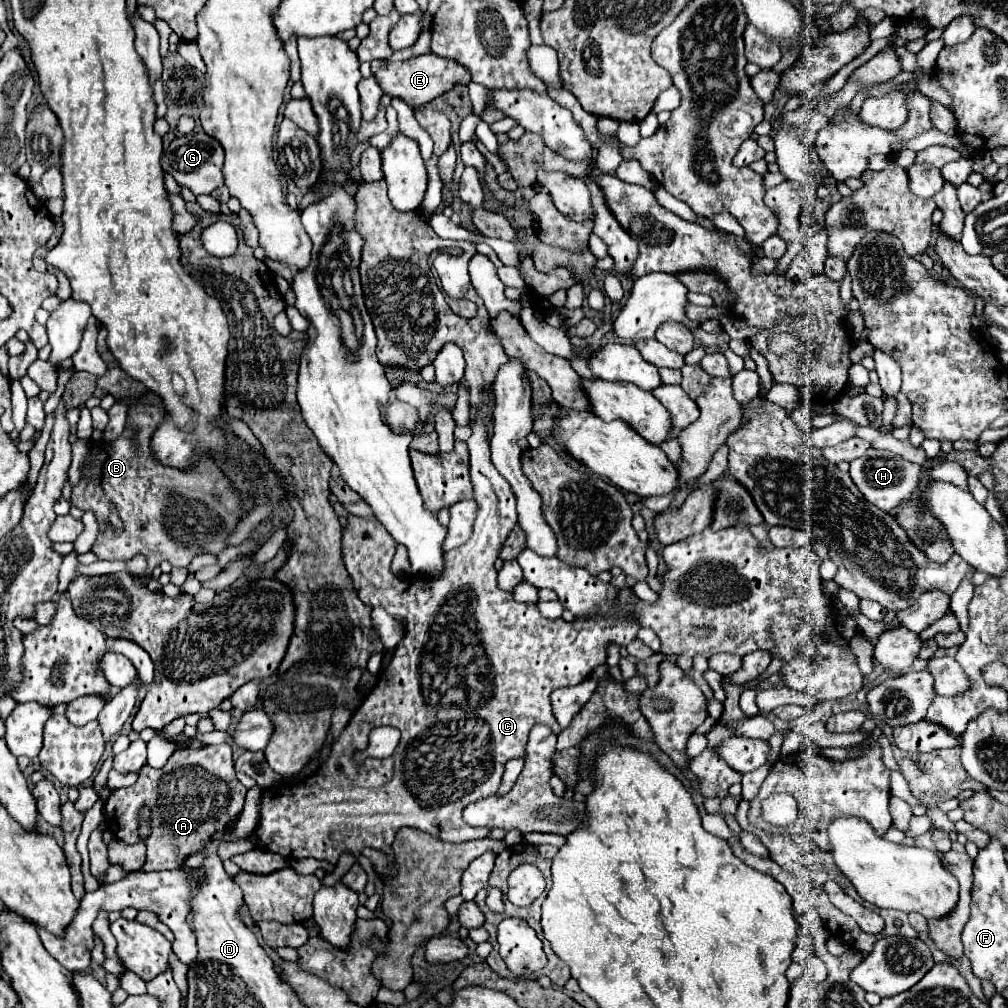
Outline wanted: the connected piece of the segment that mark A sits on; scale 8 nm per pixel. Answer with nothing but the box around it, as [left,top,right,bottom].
[104,744,246,870]

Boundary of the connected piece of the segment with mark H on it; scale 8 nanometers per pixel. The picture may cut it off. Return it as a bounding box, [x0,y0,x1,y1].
[850,448,920,512]

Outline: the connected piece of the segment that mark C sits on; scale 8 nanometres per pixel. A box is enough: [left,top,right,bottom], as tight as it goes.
[218,418,640,878]

